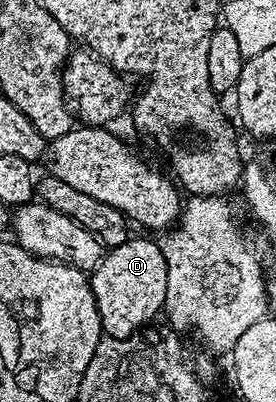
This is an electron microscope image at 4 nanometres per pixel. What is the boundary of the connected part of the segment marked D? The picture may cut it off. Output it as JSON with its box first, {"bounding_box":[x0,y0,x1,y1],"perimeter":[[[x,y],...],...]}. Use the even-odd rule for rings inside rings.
{"bounding_box":[90,236,167,339],"perimeter":[[[137,236],[130,237],[130,239],[119,246],[112,247],[103,257],[96,269],[90,275],[90,286],[96,300],[96,307],[99,308],[101,328],[106,337],[113,339],[130,338],[138,333],[144,326],[144,322],[149,321],[157,312],[158,314],[164,309],[166,294],[167,294],[167,262],[166,257],[163,256],[161,245],[158,241],[151,241],[147,238],[137,238]]]}

